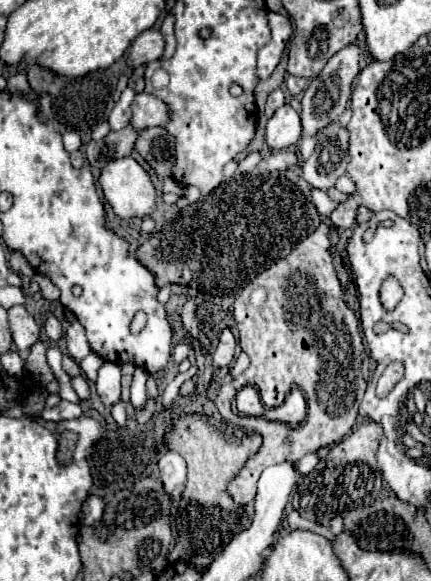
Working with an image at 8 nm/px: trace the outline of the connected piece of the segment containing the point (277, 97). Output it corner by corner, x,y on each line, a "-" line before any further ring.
281,88
273,90
273,92
267,96
267,106
265,106
267,118
271,118
271,114
273,114
279,106
283,106
283,104
285,104
285,102
283,102
283,90
281,90

